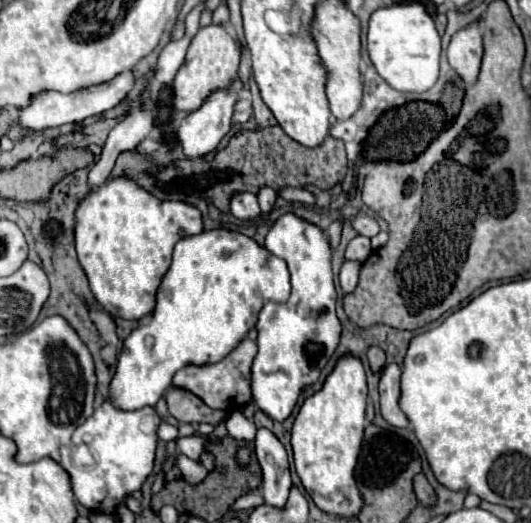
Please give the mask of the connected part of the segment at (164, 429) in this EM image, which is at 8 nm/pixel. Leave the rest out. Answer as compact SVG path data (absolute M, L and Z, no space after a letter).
M162 421L158 428L157 435L159 440L169 442L178 437L178 428L166 421Z

